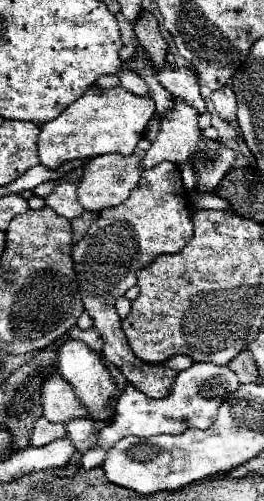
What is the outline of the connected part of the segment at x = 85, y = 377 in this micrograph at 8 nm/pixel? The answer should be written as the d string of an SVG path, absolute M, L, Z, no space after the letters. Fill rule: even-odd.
M65 339L57 351L57 367L59 367L59 373L75 387L77 395L87 405L87 409L95 421L111 419L111 413L107 411L107 403L111 397L117 397L119 387L113 381L113 377L109 375L107 367L101 363L101 357L93 349L89 349L87 343L75 341L75 339Z

